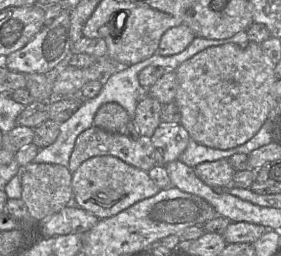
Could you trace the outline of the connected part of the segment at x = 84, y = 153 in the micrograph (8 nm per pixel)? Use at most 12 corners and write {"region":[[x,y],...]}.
{"region":[[93,125],[78,135],[68,168],[117,157],[146,172],[157,165],[150,137]]}

